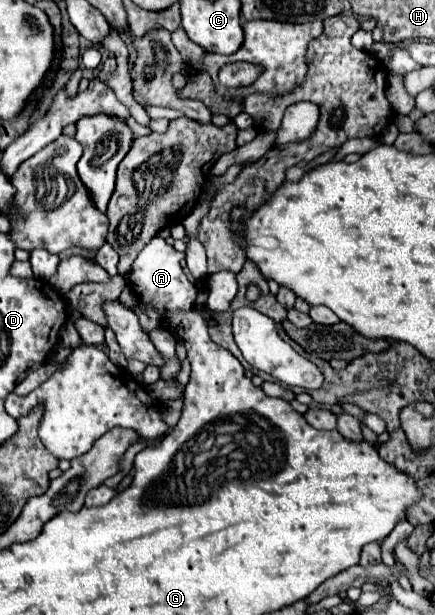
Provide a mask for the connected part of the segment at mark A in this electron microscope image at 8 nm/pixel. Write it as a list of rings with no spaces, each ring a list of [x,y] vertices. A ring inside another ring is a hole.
[[[156,236],[152,238],[146,248],[138,254],[130,274],[128,274],[128,282],[132,286],[132,290],[136,292],[136,296],[148,304],[152,304],[154,308],[160,310],[162,318],[166,318],[168,314],[172,314],[178,308],[192,308],[194,300],[196,300],[196,288],[194,284],[186,278],[180,260],[184,258],[182,252],[174,250],[174,246],[170,246],[164,238]]]

